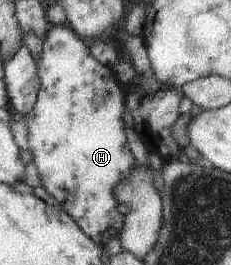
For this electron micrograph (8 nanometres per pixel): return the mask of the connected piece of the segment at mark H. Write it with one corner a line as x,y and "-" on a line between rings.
50,24
43,39
41,60
39,60
37,64
37,74
40,83
39,91
37,92
36,102
32,110
29,114
24,116
24,122
27,128
28,150
31,151
33,163
35,163
35,167
37,167
39,171
40,186
48,193
50,201
57,203
57,205
61,205
63,211
77,223
81,231
83,231
85,235
88,235
95,245
104,249
105,245
109,243
109,240
119,237
125,217
125,215
117,210
117,205
119,205
120,201
116,198
116,188
122,182
125,182
136,168
136,158
128,146
127,136
125,135
126,131
124,130
123,116
125,115
126,106
124,104
125,88
117,81
110,68
101,64
101,62
91,56
88,42
77,35
67,24

